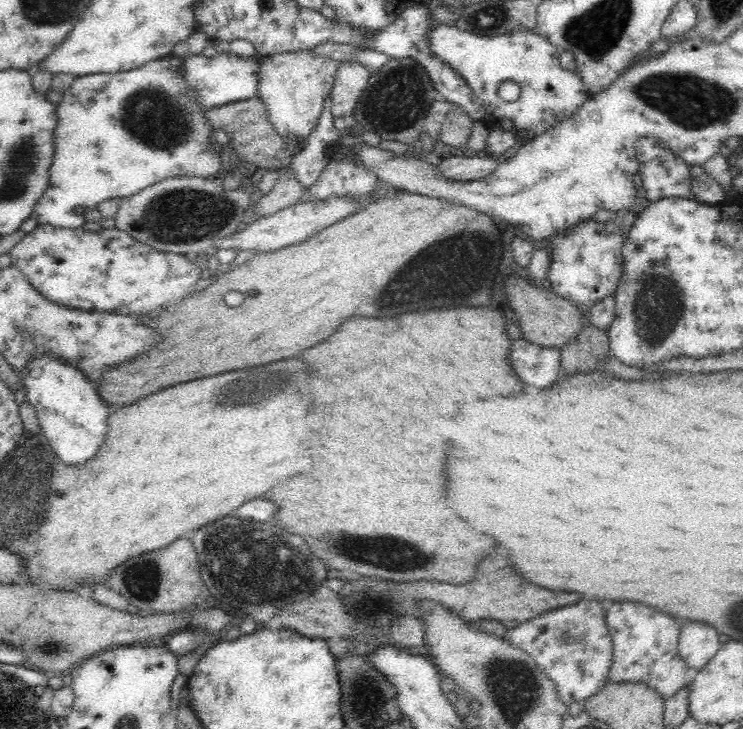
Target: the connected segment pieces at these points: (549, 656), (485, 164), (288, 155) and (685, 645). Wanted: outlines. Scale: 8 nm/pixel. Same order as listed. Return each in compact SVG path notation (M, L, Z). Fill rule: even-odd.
M580 602L531 618L513 629L505 639L529 654L557 686L560 702L579 703L596 694L606 682L612 660L612 645L598 602Z
M451 156L441 159L437 171L448 180L480 180L492 174L503 158L488 156Z
M254 96L245 101L233 102L203 111L206 123L212 127L213 136L228 136L229 147L236 158L243 163L252 163L259 168L284 170L295 154L304 147L302 139L296 137L282 138L274 133L272 123L266 118L264 103Z
M692 622L692 624L686 624L678 630L676 646L678 654L692 672L703 668L716 654L721 646L720 636L712 626Z

